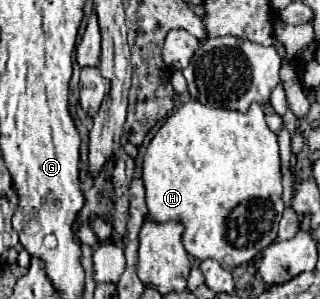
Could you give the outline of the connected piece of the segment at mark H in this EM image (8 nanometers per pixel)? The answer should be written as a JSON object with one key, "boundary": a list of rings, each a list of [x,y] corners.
{"boundary":[[[188,101],[166,119],[144,153],[142,179],[146,187],[148,215],[156,223],[184,223],[184,249],[200,261],[214,259],[230,271],[248,263],[278,237],[278,223],[284,213],[280,167],[276,133],[266,125],[266,115],[258,103],[250,105],[246,113],[240,113],[208,107],[200,101]]]}

